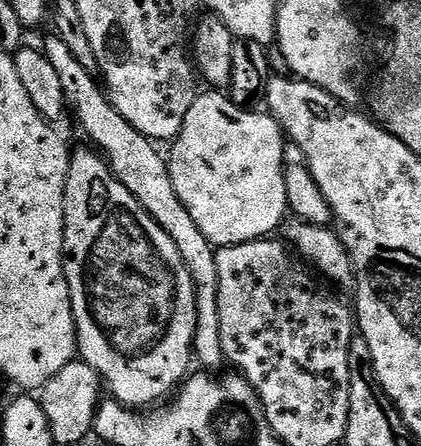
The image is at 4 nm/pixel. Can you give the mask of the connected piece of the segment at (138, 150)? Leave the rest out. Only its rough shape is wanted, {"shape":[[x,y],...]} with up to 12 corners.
{"shape":[[63,39],[43,44],[68,112],[171,235],[195,287],[193,357],[226,364],[215,247],[169,162]]}

